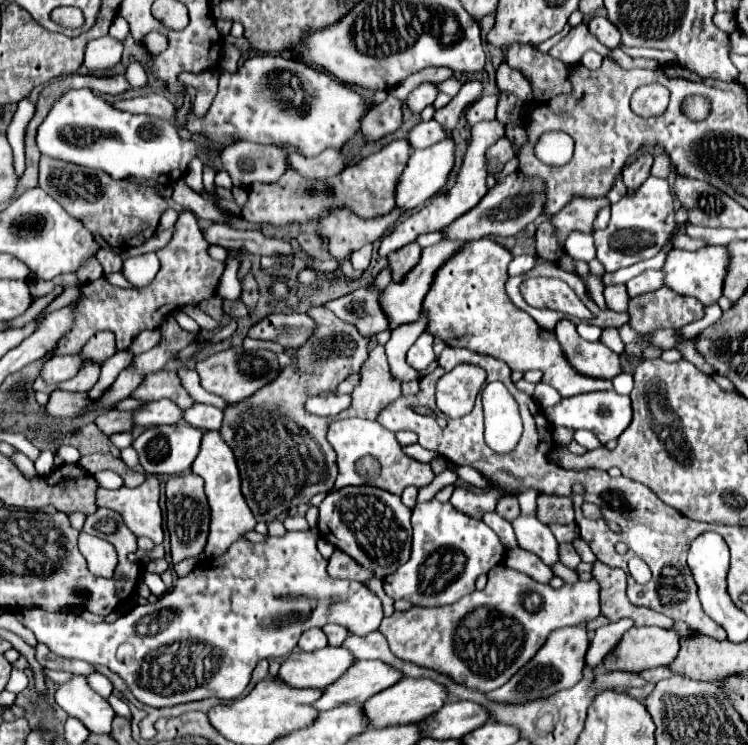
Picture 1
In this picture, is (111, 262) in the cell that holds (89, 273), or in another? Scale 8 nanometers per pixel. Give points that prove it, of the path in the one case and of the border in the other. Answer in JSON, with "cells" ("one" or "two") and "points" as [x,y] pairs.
{"cells":"two","points":[[96,257],[98,259],[98,262],[100,262],[100,264],[102,265],[104,276]]}

